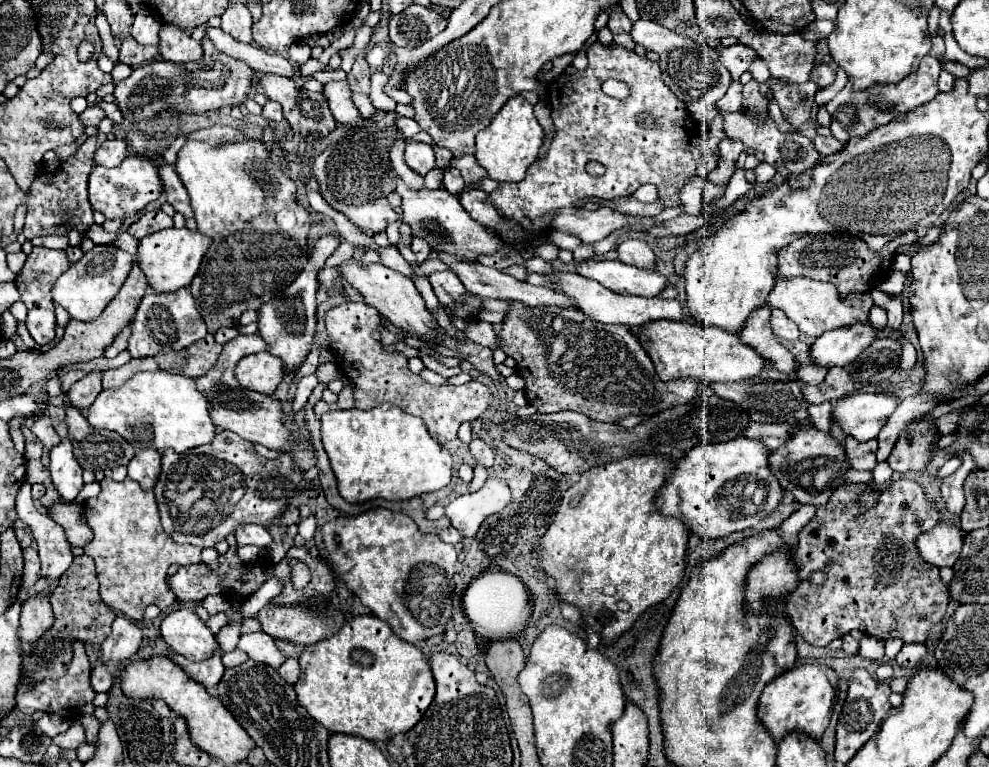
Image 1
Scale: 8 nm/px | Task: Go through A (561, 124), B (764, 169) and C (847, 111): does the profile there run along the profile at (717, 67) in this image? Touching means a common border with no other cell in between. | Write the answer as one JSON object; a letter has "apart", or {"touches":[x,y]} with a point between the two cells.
{"A":{"touches":[677,96]},"B":"apart","C":"apart"}

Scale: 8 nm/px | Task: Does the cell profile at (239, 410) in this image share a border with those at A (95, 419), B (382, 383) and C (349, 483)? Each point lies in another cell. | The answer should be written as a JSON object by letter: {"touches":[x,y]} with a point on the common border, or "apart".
{"A":{"touches":[207,402]},"B":"apart","C":"apart"}

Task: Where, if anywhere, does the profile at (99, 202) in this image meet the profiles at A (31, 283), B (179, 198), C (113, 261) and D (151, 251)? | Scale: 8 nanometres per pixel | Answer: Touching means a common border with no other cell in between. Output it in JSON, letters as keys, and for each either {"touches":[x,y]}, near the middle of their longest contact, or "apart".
{"A":"apart","B":{"touches":[159,175]},"C":"apart","D":"apart"}

